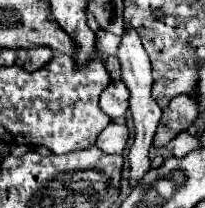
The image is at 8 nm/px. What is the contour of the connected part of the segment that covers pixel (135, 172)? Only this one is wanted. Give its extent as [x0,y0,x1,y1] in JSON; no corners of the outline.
[118,27,162,187]

